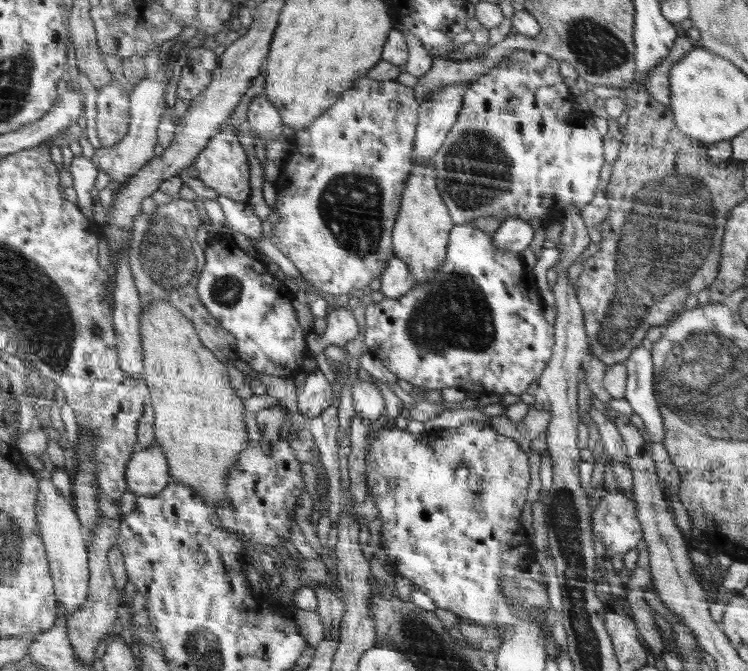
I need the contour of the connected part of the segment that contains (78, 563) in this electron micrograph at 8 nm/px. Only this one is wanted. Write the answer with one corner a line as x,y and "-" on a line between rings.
41,479
39,505
40,530
47,544
47,554
55,577
59,602
64,602
72,612
78,612
91,595
91,558
88,533
75,505
62,496
58,486
51,480

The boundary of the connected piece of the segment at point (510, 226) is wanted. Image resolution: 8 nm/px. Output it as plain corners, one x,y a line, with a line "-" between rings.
509,218
498,226
496,232
492,233
495,245
504,251
516,251
521,253
526,250
534,238
534,230
528,221
520,218

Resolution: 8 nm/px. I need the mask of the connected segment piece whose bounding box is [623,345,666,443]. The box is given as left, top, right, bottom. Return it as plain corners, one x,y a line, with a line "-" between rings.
641,345
632,351
630,358
623,363
627,365
627,388
624,398
632,406
633,414
637,414
644,421
646,433
652,439
652,443
662,443
666,430
663,424
663,414
659,408
660,399
655,392
655,367
651,351

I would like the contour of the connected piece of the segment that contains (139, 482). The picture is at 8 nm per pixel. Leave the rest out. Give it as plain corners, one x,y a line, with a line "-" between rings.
154,445
135,452
127,465
127,486
132,498
159,494
167,488
171,474
164,452

